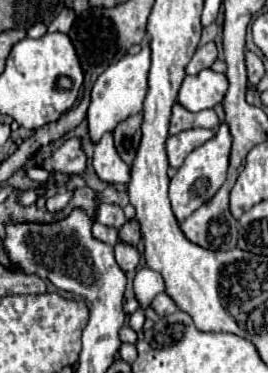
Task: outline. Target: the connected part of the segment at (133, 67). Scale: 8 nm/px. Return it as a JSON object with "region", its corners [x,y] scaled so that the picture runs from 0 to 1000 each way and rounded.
{"region":[[[541,118],[541,129],[504,145],[504,150],[459,150],[437,172],[414,172],[347,225],[340,241],[340,279],[332,279],[332,300],[325,300],[325,343],[332,343],[332,375],[347,386],[362,386],[362,375],[377,375],[377,365],[392,354],[422,354],[429,338],[496,311],[519,306],[534,290],[534,263],[549,252],[549,193],[556,193],[556,118]]]}

